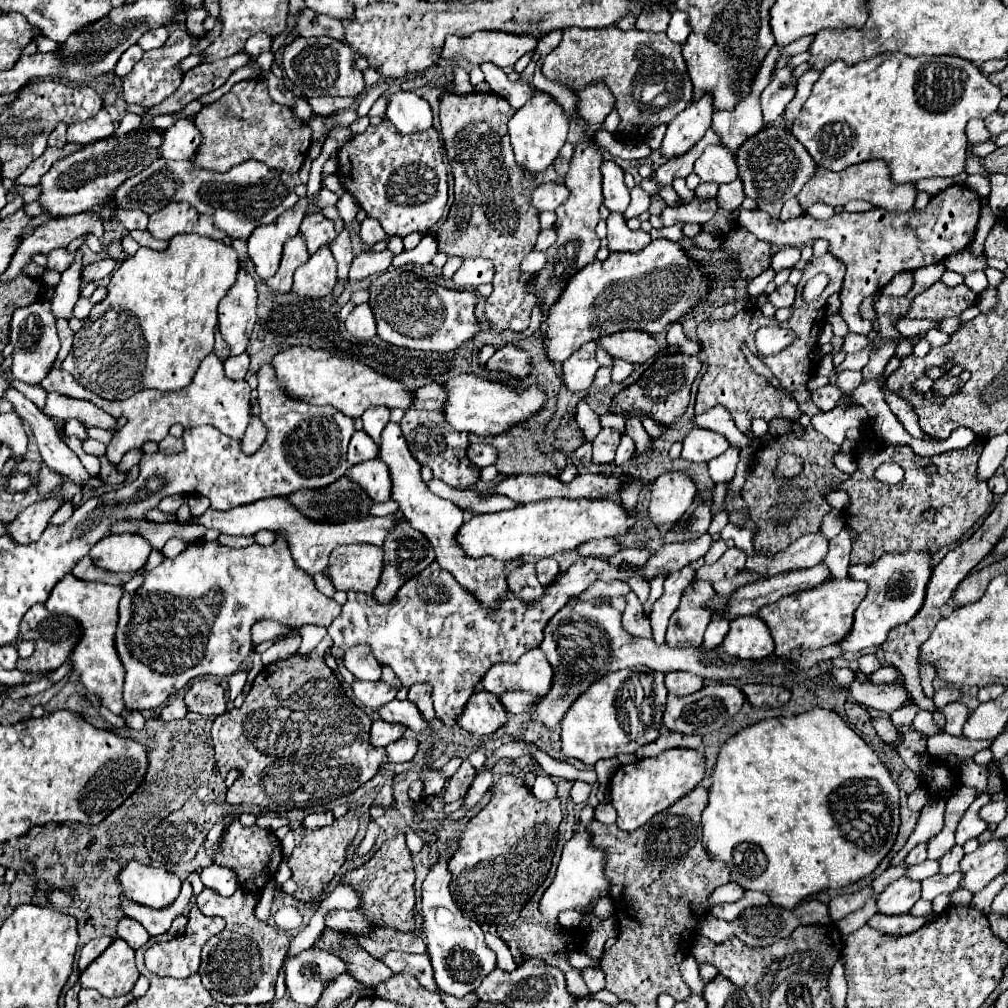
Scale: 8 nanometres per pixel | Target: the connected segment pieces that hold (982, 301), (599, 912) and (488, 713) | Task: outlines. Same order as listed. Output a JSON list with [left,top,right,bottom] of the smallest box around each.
[[977,287,997,313],[593,897,613,917],[457,691,507,735]]

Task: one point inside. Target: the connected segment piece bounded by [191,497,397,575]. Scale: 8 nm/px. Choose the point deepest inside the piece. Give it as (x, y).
(310, 542)

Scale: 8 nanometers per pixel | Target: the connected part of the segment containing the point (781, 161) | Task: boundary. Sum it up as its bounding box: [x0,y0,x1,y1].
[737,127,815,217]

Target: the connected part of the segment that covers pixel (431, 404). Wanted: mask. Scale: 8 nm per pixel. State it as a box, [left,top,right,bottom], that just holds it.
[413,383,445,409]

